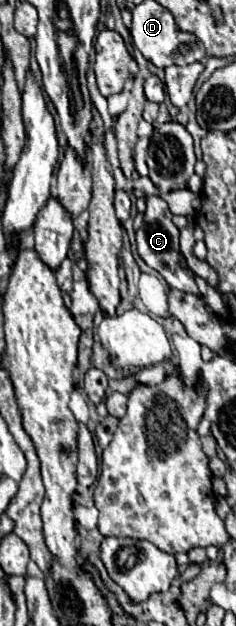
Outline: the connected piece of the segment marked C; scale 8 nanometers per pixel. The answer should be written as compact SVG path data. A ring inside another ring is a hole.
M146 197L146 215L142 227L136 231L138 241L138 253L144 259L144 263L152 269L156 269L170 287L182 289L186 293L198 295L198 285L194 281L194 273L182 265L182 251L180 251L180 231L172 223L172 213L164 199L160 197Z

